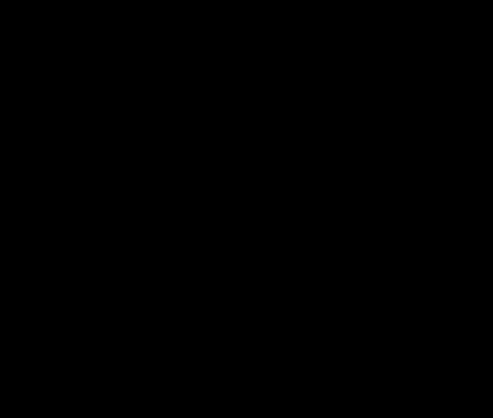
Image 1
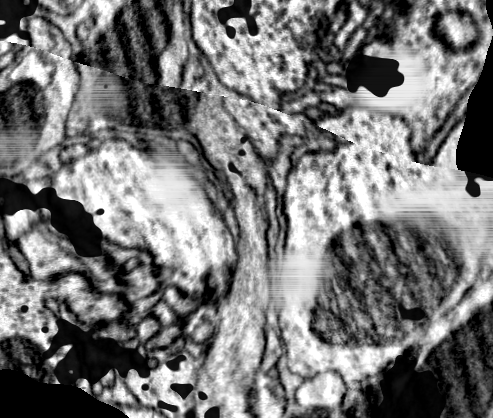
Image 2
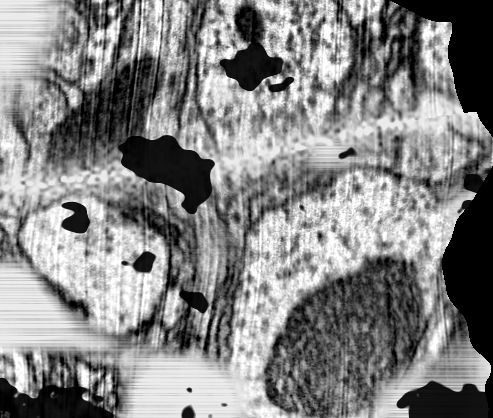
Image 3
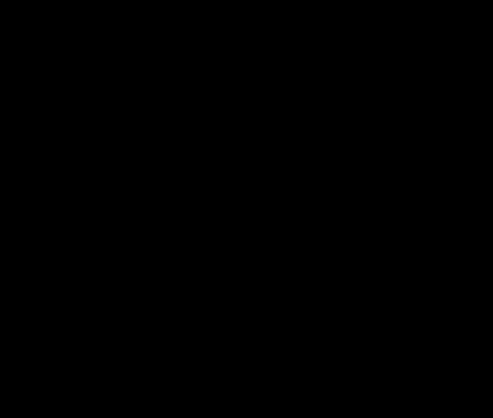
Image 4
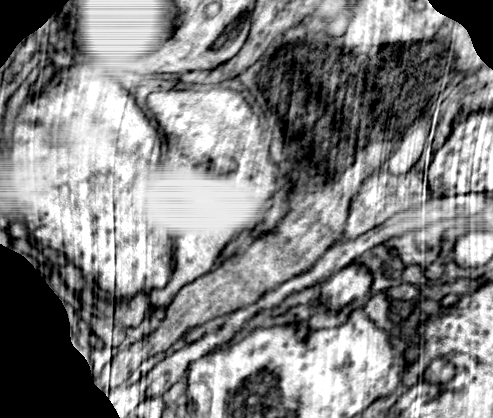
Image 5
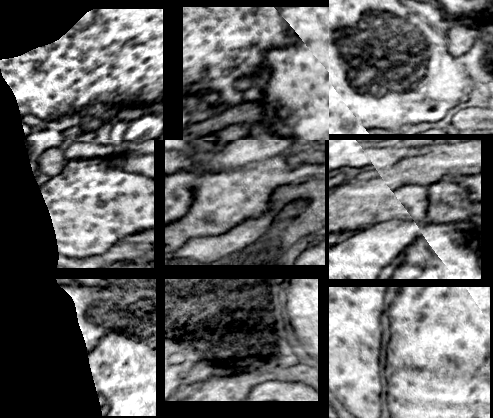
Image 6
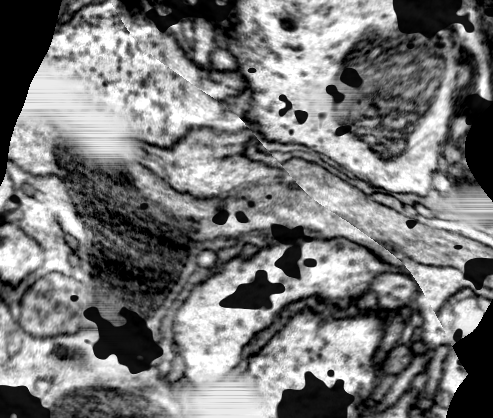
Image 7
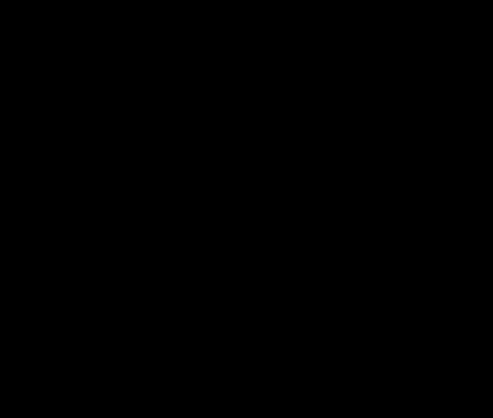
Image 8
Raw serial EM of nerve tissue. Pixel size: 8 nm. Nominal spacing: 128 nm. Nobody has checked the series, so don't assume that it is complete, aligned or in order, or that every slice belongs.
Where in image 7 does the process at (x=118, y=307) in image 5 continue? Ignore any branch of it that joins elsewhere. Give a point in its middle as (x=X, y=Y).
(x=397, y=291)

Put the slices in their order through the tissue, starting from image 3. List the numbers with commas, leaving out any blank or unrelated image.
3, 2, 7, 6, 5

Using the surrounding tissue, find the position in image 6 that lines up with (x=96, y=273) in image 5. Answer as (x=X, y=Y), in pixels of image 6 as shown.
(x=472, y=244)

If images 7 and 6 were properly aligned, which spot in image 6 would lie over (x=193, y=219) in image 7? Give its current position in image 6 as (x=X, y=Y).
(x=261, y=251)

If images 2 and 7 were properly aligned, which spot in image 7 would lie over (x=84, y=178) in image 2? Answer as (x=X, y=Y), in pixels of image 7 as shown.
(x=204, y=358)

